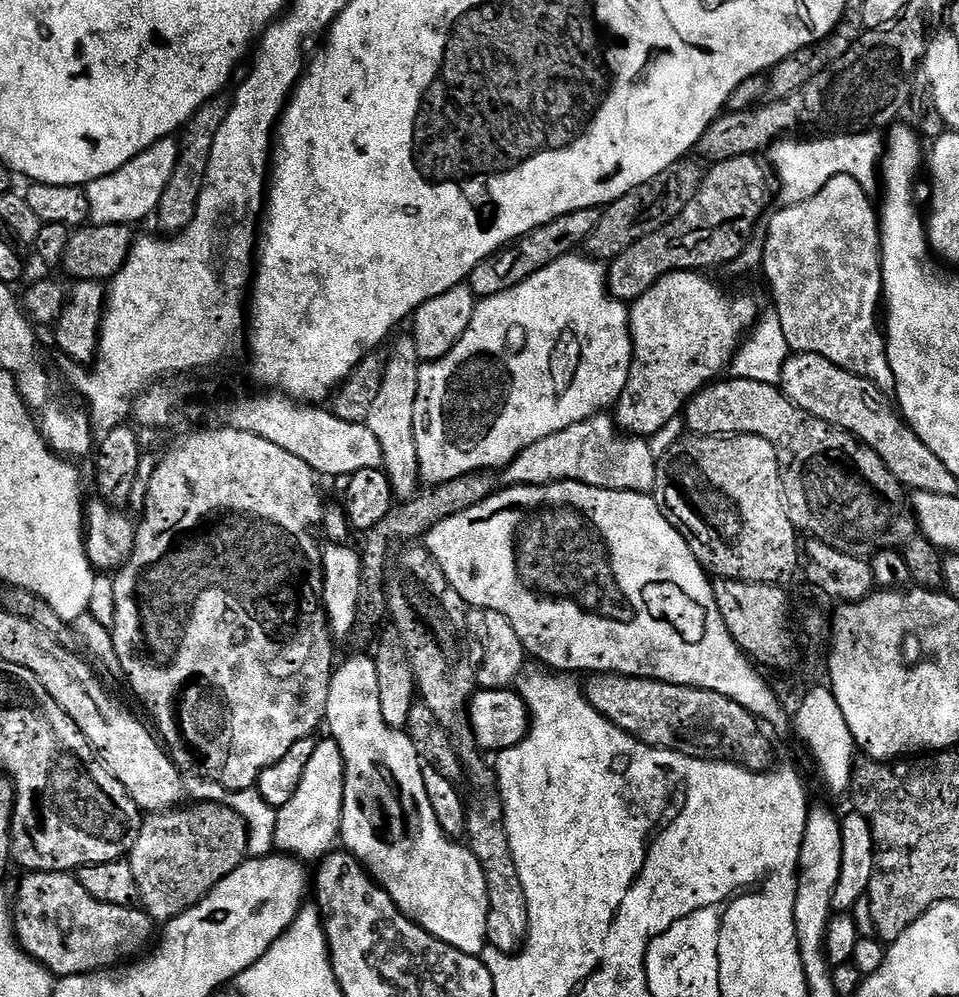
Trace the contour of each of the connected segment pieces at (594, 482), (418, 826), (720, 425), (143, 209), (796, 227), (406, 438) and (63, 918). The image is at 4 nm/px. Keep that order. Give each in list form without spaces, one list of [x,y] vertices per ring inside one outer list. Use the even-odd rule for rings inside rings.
[[[597,414],[588,420],[578,422],[574,426],[566,426],[566,430],[558,430],[534,446],[526,446],[513,460],[506,465],[502,472],[502,480],[507,487],[516,488],[519,484],[526,486],[546,486],[554,482],[582,482],[599,488],[609,488],[619,492],[655,493],[656,490],[656,461],[657,453],[652,453],[652,448],[647,439],[638,436],[629,436],[621,432],[615,419],[608,414]]]
[[[371,655],[352,656],[333,671],[324,719],[327,735],[335,740],[344,759],[344,805],[339,843],[363,864],[365,872],[386,890],[386,894],[390,894],[403,916],[459,952],[480,956],[488,939],[486,874],[471,847],[464,845],[463,848],[463,843],[451,840],[444,834],[442,826],[438,826],[438,818],[434,818],[434,809],[430,807],[430,797],[426,795],[424,764],[414,742],[402,738],[397,729],[390,728],[384,721],[378,670]]]
[[[735,378],[717,379],[696,393],[682,413],[682,420],[688,423],[687,431],[698,436],[757,436],[766,438],[778,454],[780,480],[784,484],[784,503],[794,525],[809,537],[824,540],[826,546],[842,550],[842,554],[873,557],[877,552],[888,549],[903,549],[904,545],[917,535],[918,525],[912,515],[909,493],[894,474],[856,436],[843,432],[838,426],[802,410],[775,384],[750,382]]]
[[[169,138],[154,142],[146,151],[140,152],[133,160],[126,162],[114,174],[106,174],[86,186],[90,210],[88,219],[93,224],[127,224],[136,226],[139,220],[153,215],[162,198],[162,190],[170,182],[170,174],[174,174],[180,145]]]
[[[839,176],[830,178],[830,182],[826,182],[826,186],[822,186],[822,190],[818,190],[818,194],[814,194],[814,198],[806,198],[806,202],[781,207],[779,209],[781,212],[774,213],[775,211],[773,211],[771,213],[772,221],[770,221],[771,216],[767,221],[767,224],[769,223],[768,237],[762,240],[764,249],[762,273],[764,272],[765,278],[768,279],[768,288],[772,291],[771,307],[778,314],[778,322],[782,322],[782,334],[786,334],[786,342],[793,353],[818,354],[822,358],[834,362],[834,366],[866,378],[871,384],[881,388],[883,392],[892,394],[896,390],[894,370],[890,370],[885,333],[882,331],[881,325],[880,328],[876,325],[876,311],[881,311],[882,308],[884,283],[882,282],[882,258],[880,257],[880,217],[877,205],[875,203],[872,205],[872,199],[873,197],[865,188],[858,186],[858,182],[854,182],[854,178]]]
[[[404,334],[404,337],[393,346],[392,353],[387,353],[382,387],[378,390],[378,395],[374,397],[374,406],[370,410],[370,418],[367,423],[370,431],[374,433],[374,438],[378,438],[378,446],[382,446],[384,473],[390,478],[390,486],[397,501],[408,500],[411,496],[415,496],[422,487],[418,442],[415,441],[414,430],[414,404],[418,395],[419,370],[421,367],[422,361],[416,352],[411,335]]]
[[[28,872],[25,877],[20,889],[14,892],[16,939],[24,952],[44,965],[53,977],[81,976],[114,968],[121,962],[139,957],[149,947],[148,939],[152,936],[154,922],[139,907],[110,906],[106,902],[98,902],[98,898],[90,898],[75,875],[67,872]]]

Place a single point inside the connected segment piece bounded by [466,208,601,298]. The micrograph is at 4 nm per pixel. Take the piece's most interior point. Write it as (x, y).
(519, 260)

